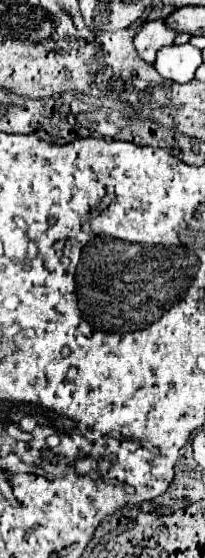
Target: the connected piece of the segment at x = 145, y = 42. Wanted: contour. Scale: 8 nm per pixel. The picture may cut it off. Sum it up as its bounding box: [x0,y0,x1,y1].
[134,19,178,63]

